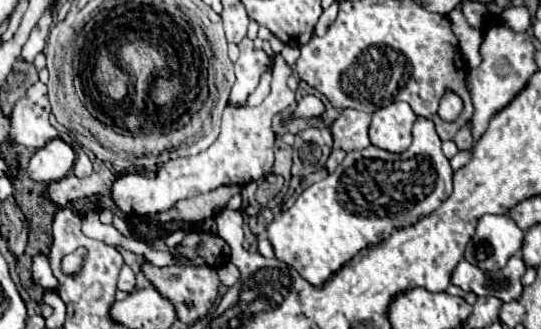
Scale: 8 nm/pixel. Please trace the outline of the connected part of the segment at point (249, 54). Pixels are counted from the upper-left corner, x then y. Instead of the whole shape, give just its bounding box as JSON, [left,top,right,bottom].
[230,38,272,104]

